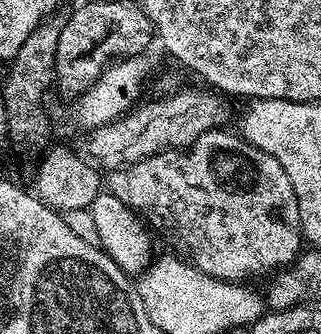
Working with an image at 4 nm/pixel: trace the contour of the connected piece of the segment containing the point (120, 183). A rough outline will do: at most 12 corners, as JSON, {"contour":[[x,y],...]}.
{"contour":[[227,127],[105,177],[205,275],[304,248],[269,151]]}

